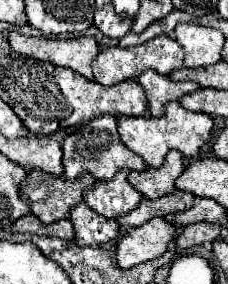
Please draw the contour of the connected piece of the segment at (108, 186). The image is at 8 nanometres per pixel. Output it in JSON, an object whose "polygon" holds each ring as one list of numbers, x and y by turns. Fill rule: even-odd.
{"polygon":[[119,170,111,180,97,180,83,192,83,202,97,214,117,218,137,208,143,196,127,182,127,170]]}

